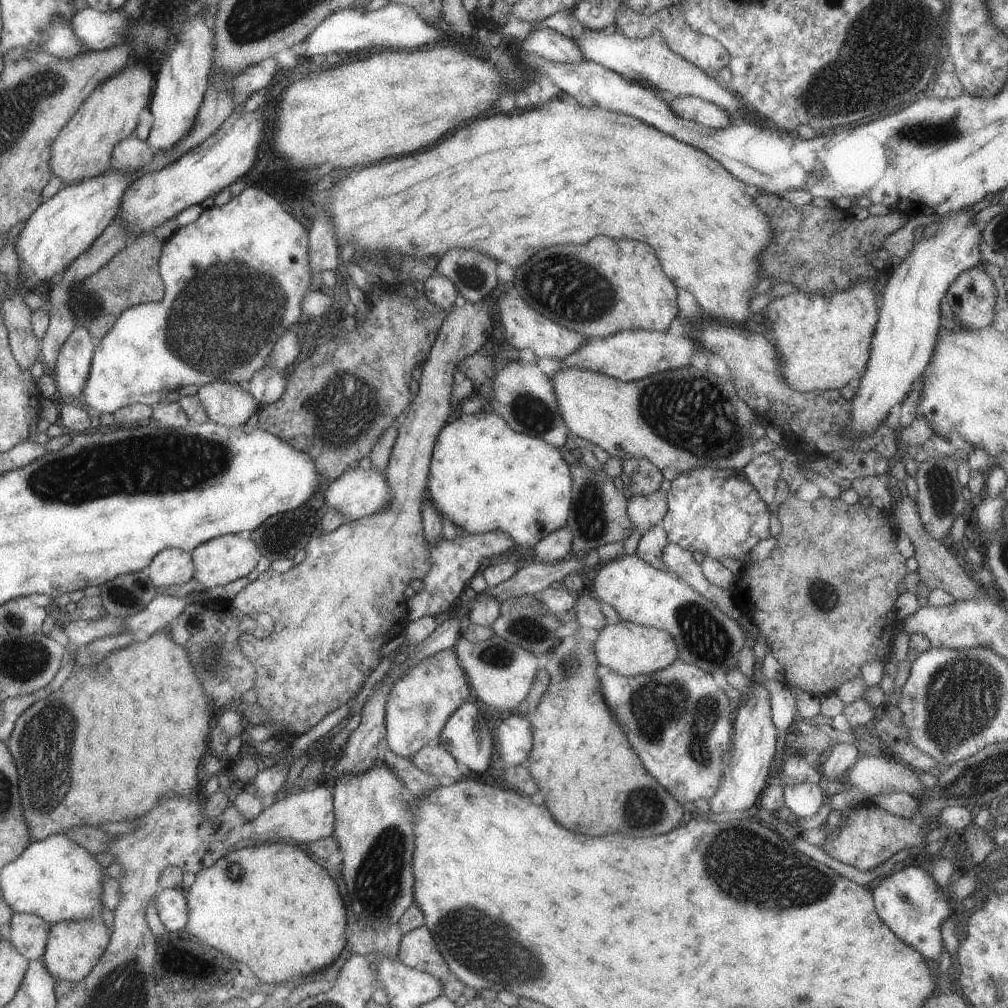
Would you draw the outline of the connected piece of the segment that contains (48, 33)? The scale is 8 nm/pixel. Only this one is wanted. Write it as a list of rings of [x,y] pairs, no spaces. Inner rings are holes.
[[[51,20],[45,28],[45,42],[39,46],[41,52],[47,52],[56,58],[75,58],[89,48],[75,36],[74,31],[63,20]]]

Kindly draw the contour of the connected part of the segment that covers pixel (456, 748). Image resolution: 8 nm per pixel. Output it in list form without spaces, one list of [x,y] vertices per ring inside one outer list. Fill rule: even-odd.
[[[466,701],[461,704],[445,722],[436,743],[443,748],[451,757],[464,764],[471,770],[471,774],[479,772],[483,774],[489,768],[489,762],[495,762],[494,742],[491,731],[487,728],[485,718],[481,716],[479,708],[475,706],[475,702]]]

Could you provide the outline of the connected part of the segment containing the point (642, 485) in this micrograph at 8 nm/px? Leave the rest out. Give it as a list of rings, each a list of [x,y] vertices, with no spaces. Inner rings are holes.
[[[631,456],[621,459],[621,470],[632,481],[633,496],[647,496],[655,490],[659,490],[663,481],[661,470],[658,470],[647,458],[631,458]]]

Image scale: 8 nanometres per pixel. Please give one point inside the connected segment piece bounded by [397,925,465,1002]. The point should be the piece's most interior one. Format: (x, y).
(417, 950)

